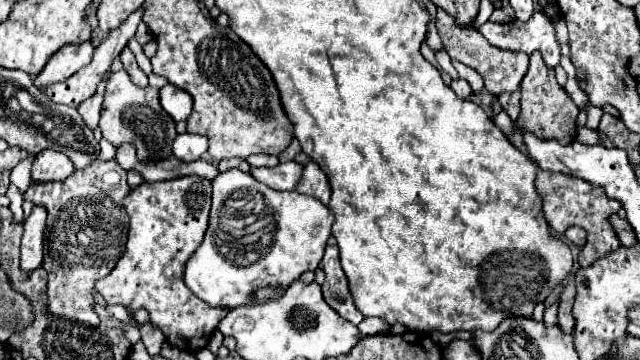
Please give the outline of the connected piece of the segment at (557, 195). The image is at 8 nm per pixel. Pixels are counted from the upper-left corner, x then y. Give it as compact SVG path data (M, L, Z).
M541 170L537 174L537 184L539 184L539 192L543 194L543 212L545 218L549 222L549 226L558 234L563 235L567 228L577 225L587 230L587 244L583 246L581 254L579 254L579 264L583 268L591 266L595 260L619 250L621 242L619 236L615 234L609 218L613 214L617 214L623 204L617 200L611 200L603 188L597 188L581 178L563 174L563 172L549 172L549 170Z

